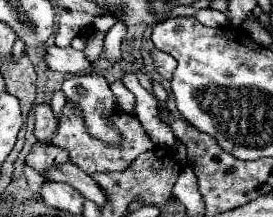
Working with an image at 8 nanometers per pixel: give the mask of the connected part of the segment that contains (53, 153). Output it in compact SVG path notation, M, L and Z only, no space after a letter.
M36 141L34 147L30 149L30 153L26 155L26 163L30 167L34 167L36 171L44 173L48 167L54 167L54 165L60 165L68 161L68 155L66 155L66 149L54 145L54 143L40 143Z

